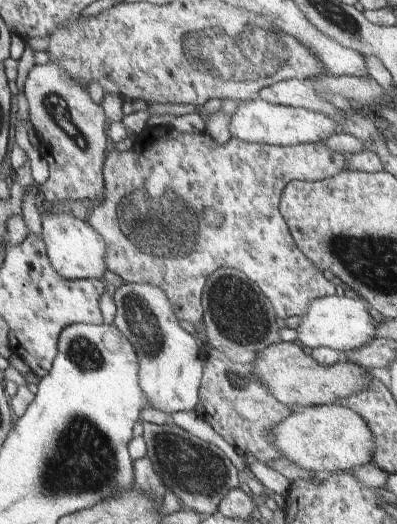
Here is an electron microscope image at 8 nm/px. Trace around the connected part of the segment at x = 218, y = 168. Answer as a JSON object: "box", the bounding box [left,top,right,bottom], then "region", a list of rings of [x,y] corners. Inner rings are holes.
{"box":[89,126,351,335],"region":[[[152,126],[147,129],[145,134],[137,136],[137,141],[134,146],[128,148],[127,151],[113,150],[108,156],[104,165],[103,171],[105,176],[105,185],[107,188],[107,195],[105,199],[93,210],[89,215],[89,223],[94,230],[100,232],[106,242],[108,242],[108,256],[106,256],[106,266],[108,270],[119,275],[126,283],[138,283],[138,284],[156,284],[158,288],[164,288],[164,292],[172,298],[172,304],[176,306],[176,316],[184,322],[190,322],[195,327],[195,333],[202,335],[204,332],[204,288],[207,287],[208,279],[212,276],[213,272],[216,272],[219,268],[230,267],[244,271],[263,291],[264,294],[272,302],[274,306],[273,311],[278,314],[278,318],[285,320],[291,316],[304,316],[314,300],[324,298],[325,296],[334,296],[336,294],[336,285],[330,281],[330,276],[325,274],[306,256],[300,252],[300,247],[296,244],[295,237],[291,232],[291,228],[288,226],[287,220],[284,218],[281,212],[280,203],[283,198],[283,192],[285,188],[293,180],[300,179],[301,181],[319,181],[326,180],[326,178],[332,178],[332,176],[338,176],[340,172],[344,170],[351,170],[348,168],[349,153],[340,154],[329,148],[322,143],[308,143],[297,144],[296,146],[286,145],[268,145],[266,143],[252,143],[246,140],[240,140],[240,138],[230,138],[230,142],[226,142],[224,146],[218,144],[210,134],[206,131],[200,133],[183,133],[176,130],[171,126]],[[208,208],[216,208],[220,212],[224,212],[224,224],[220,228],[216,228],[214,224],[210,224],[206,220],[206,210]]]}

